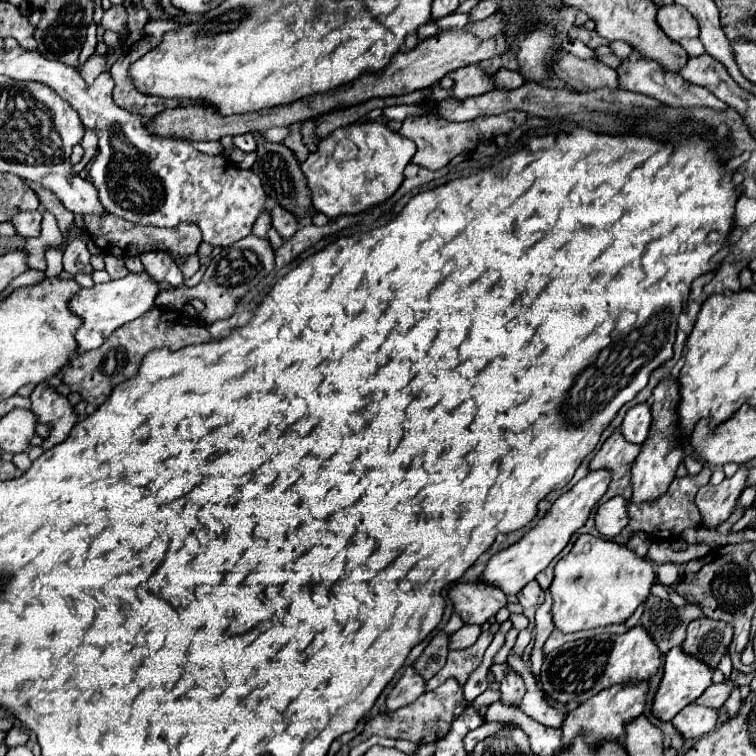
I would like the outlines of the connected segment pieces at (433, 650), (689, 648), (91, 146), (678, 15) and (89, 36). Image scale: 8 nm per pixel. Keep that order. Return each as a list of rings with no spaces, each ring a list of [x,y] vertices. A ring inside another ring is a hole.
[[[438,632],[430,644],[426,646],[426,650],[420,654],[420,658],[412,664],[412,668],[416,670],[416,674],[420,674],[424,680],[430,680],[434,674],[440,672],[440,668],[446,662],[446,654],[448,654],[448,636],[444,632]]]
[[[698,618],[688,624],[688,634],[682,642],[682,650],[708,664],[708,668],[716,670],[722,656],[728,652],[732,636],[734,628],[730,624],[710,618]]]
[[[86,130],[84,140],[82,140],[82,148],[84,148],[84,156],[82,156],[82,160],[80,160],[78,164],[74,164],[74,166],[72,166],[72,172],[74,172],[74,174],[80,174],[80,172],[82,172],[82,168],[86,168],[86,164],[96,156],[98,138],[96,138],[96,134],[94,134],[92,130]]]
[[[678,4],[662,6],[656,14],[656,22],[676,42],[680,38],[696,38],[698,36],[698,24],[696,24],[694,16],[686,8],[680,8]]]
[[[93,21],[87,26],[86,30],[86,40],[83,44],[80,56],[79,56],[79,64],[75,68],[75,70],[80,74],[80,68],[82,68],[82,64],[88,59],[88,57],[95,52],[95,48],[97,45],[96,39],[97,33],[97,24]]]

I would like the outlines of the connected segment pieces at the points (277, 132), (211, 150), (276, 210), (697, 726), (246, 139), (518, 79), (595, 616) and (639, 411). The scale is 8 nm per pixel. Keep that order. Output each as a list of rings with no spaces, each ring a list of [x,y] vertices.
[[[270,128],[262,134],[262,138],[266,138],[266,142],[282,142],[288,136],[288,128]]]
[[[192,142],[192,144],[194,144],[196,150],[202,150],[208,156],[216,156],[216,154],[224,152],[224,148],[222,148],[220,142]]]
[[[278,204],[270,210],[270,214],[272,214],[272,226],[278,230],[278,234],[280,234],[284,240],[292,238],[292,234],[298,230],[298,220],[296,220],[288,210],[280,208]]]
[[[688,704],[688,708],[684,708],[684,712],[674,716],[672,724],[686,740],[694,740],[694,738],[700,738],[700,736],[712,732],[716,728],[716,720],[718,720],[716,710],[698,706],[698,704]]]
[[[252,133],[235,136],[233,143],[244,152],[253,152],[257,149],[256,141]]]
[[[498,70],[496,72],[496,84],[498,84],[498,90],[514,90],[514,88],[520,88],[524,84],[524,78],[520,72],[512,72],[512,70]]]
[[[582,534],[574,548],[554,566],[554,580],[548,588],[552,594],[554,628],[568,634],[622,624],[648,598],[654,578],[656,574],[650,560],[638,558],[632,550],[612,540]]]
[[[638,404],[626,412],[626,418],[620,426],[622,436],[632,444],[642,444],[650,432],[652,416],[650,416],[650,404]]]

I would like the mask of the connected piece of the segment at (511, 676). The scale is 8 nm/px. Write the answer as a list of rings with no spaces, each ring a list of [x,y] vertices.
[[[508,668],[504,680],[500,682],[500,692],[502,692],[502,702],[504,704],[510,704],[510,706],[516,706],[520,702],[520,698],[524,696],[526,688],[524,688],[524,680],[522,680],[522,674]]]

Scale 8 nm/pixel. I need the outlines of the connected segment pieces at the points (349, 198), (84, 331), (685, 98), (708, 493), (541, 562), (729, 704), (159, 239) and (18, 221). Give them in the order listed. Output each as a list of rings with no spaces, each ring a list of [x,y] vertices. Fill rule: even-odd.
[[[364,122],[350,124],[330,132],[320,144],[318,150],[308,156],[302,164],[308,188],[312,192],[312,204],[316,212],[336,218],[342,214],[358,214],[370,206],[376,206],[388,200],[404,180],[404,168],[416,152],[416,144],[398,132],[390,130],[382,122]],[[340,140],[352,140],[358,148],[356,156],[350,160],[336,160],[334,148]]]
[[[146,272],[128,274],[126,278],[110,280],[106,284],[96,284],[90,290],[80,288],[68,304],[68,308],[82,320],[80,328],[76,330],[76,342],[78,342],[76,354],[98,348],[116,328],[120,328],[122,324],[126,324],[126,322],[142,316],[150,308],[154,308],[154,298],[158,292],[160,292],[158,284]]]
[[[634,48],[630,52],[630,56],[620,62],[616,72],[618,72],[618,88],[646,94],[650,98],[656,98],[662,104],[668,104],[668,106],[684,106],[684,108],[690,108],[690,106],[710,106],[710,108],[716,108],[716,110],[724,110],[726,108],[726,104],[722,104],[722,100],[718,100],[710,90],[706,90],[702,86],[692,86],[680,74],[664,70],[660,64],[656,64],[654,60],[644,58]]]
[[[740,466],[732,478],[726,478],[718,486],[704,486],[696,496],[696,506],[702,516],[702,524],[706,528],[716,528],[728,520],[732,510],[736,508],[736,500],[744,490],[748,468]]]
[[[604,470],[590,472],[572,490],[568,490],[566,494],[562,494],[550,506],[550,510],[546,512],[546,516],[542,520],[538,520],[538,524],[534,528],[530,528],[518,542],[514,542],[506,550],[496,552],[486,562],[486,568],[484,568],[482,576],[480,576],[480,580],[486,582],[488,586],[500,588],[506,594],[518,594],[528,582],[532,582],[536,578],[538,572],[542,572],[554,560],[554,556],[558,556],[566,548],[566,544],[572,538],[572,534],[586,524],[592,508],[604,496],[608,484],[610,484],[610,472],[608,470],[606,472]]]
[[[734,688],[734,690],[730,692],[730,696],[728,696],[728,700],[724,702],[724,706],[726,706],[726,710],[728,710],[728,716],[736,716],[736,714],[738,714],[738,710],[740,710],[740,704],[742,704],[740,690],[738,690],[738,688]]]
[[[102,214],[102,216],[84,216],[84,224],[88,234],[92,236],[92,240],[96,242],[96,246],[112,256],[120,256],[120,258],[128,258],[128,256],[140,256],[144,252],[152,252],[152,250],[160,250],[160,252],[168,252],[174,260],[184,260],[186,256],[194,254],[198,244],[202,242],[200,236],[200,228],[194,224],[178,224],[176,228],[154,228],[154,226],[136,226],[132,222],[126,222],[118,216],[110,216],[110,214]]]
[[[36,210],[36,212],[18,212],[14,218],[12,218],[14,226],[16,226],[16,232],[24,238],[36,238],[40,236],[40,222],[42,222],[42,214]]]

